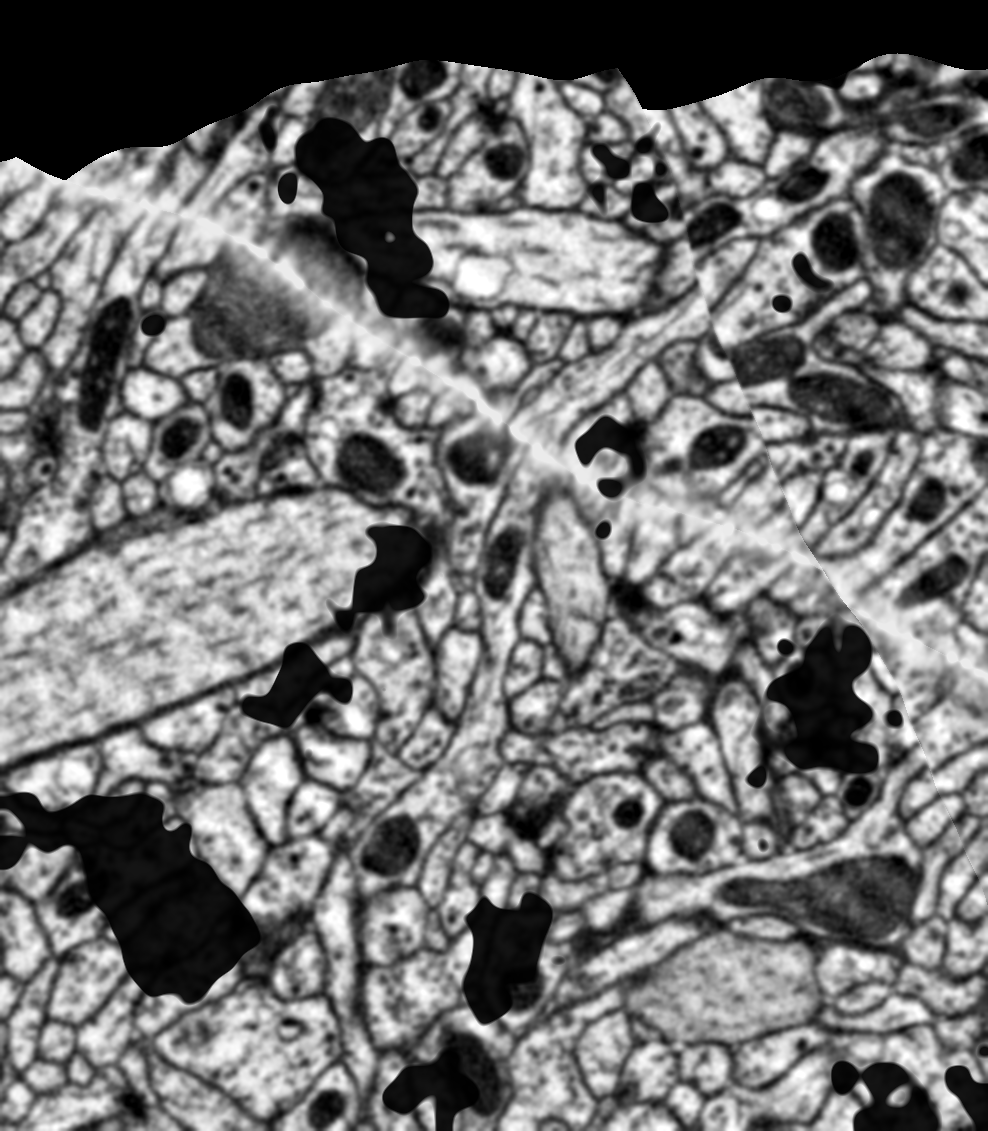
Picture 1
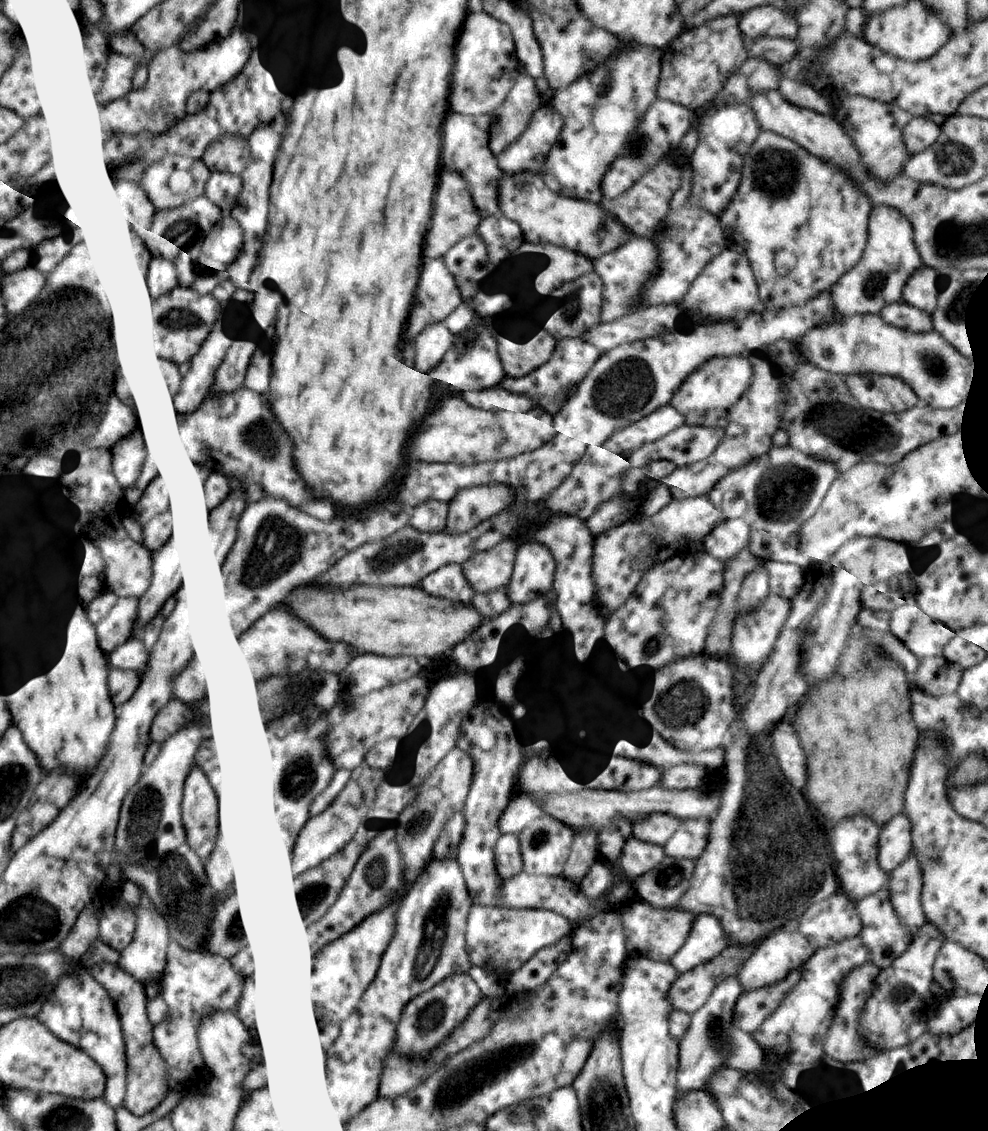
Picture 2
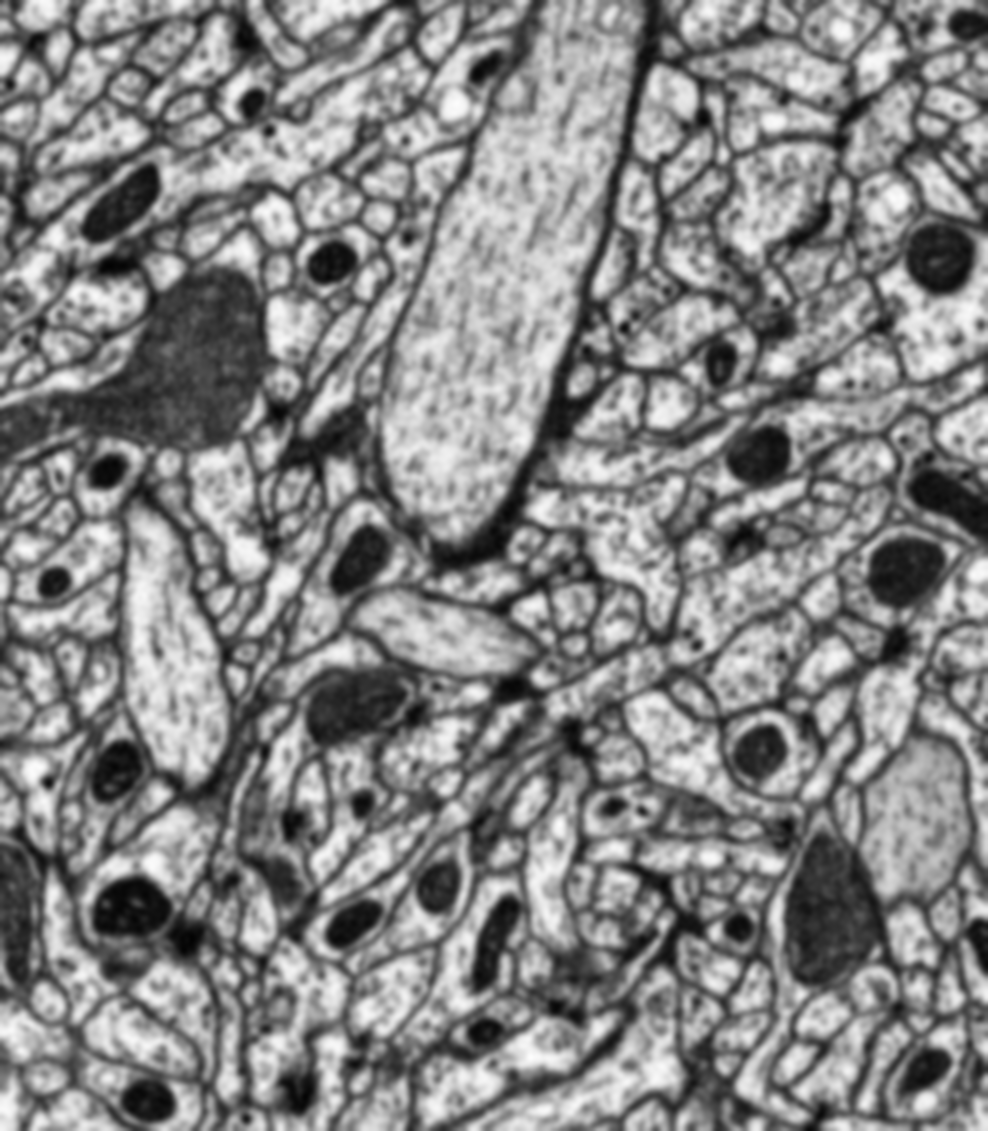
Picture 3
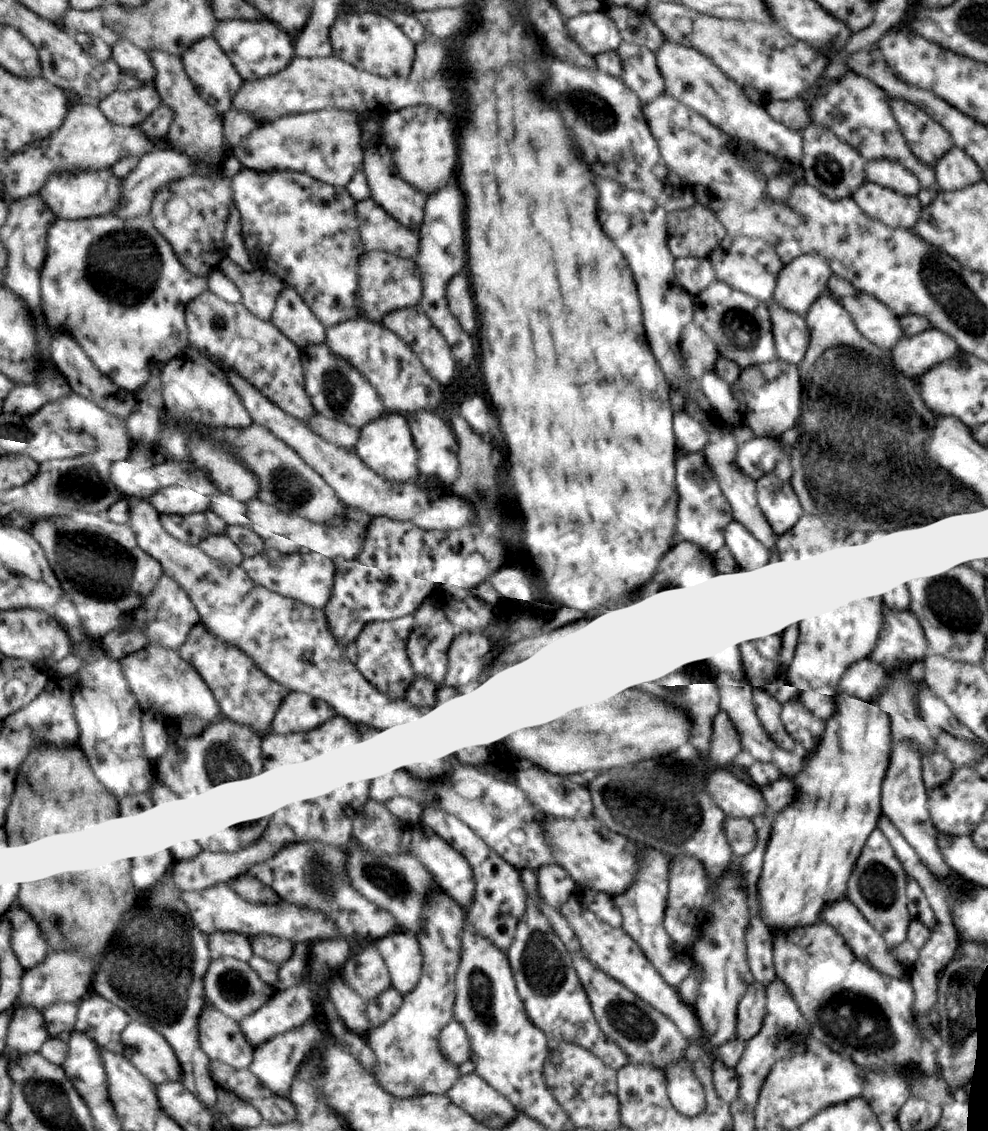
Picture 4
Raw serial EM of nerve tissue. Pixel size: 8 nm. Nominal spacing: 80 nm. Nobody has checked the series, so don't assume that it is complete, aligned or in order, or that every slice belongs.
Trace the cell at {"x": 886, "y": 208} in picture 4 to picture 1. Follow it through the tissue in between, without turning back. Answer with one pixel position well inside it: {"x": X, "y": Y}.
{"x": 36, "y": 327}

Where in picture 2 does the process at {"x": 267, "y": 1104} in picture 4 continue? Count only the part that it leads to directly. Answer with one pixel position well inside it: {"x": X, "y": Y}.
{"x": 689, "y": 992}

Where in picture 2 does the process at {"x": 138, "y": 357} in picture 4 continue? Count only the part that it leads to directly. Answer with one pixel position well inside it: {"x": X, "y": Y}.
{"x": 790, "y": 201}

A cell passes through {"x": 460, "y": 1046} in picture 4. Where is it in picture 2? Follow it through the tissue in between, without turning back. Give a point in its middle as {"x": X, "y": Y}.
{"x": 494, "y": 939}

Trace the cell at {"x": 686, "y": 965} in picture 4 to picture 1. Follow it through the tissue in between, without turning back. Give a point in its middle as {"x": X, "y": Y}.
{"x": 694, "y": 450}

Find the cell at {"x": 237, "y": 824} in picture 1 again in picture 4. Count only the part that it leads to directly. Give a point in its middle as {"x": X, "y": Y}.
{"x": 386, "y": 282}

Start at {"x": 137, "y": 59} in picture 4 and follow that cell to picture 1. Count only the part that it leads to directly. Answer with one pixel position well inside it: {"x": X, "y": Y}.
{"x": 24, "y": 1026}

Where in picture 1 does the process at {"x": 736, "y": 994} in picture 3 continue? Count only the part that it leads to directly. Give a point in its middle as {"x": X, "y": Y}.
{"x": 925, "y": 828}

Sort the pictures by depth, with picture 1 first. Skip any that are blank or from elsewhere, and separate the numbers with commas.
1, 2, 3, 4

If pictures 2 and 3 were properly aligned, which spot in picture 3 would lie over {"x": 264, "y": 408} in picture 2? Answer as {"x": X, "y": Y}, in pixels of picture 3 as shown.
{"x": 376, "y": 419}

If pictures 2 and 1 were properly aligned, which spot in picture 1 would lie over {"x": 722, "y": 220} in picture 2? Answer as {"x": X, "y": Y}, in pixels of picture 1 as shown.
{"x": 241, "y": 977}

